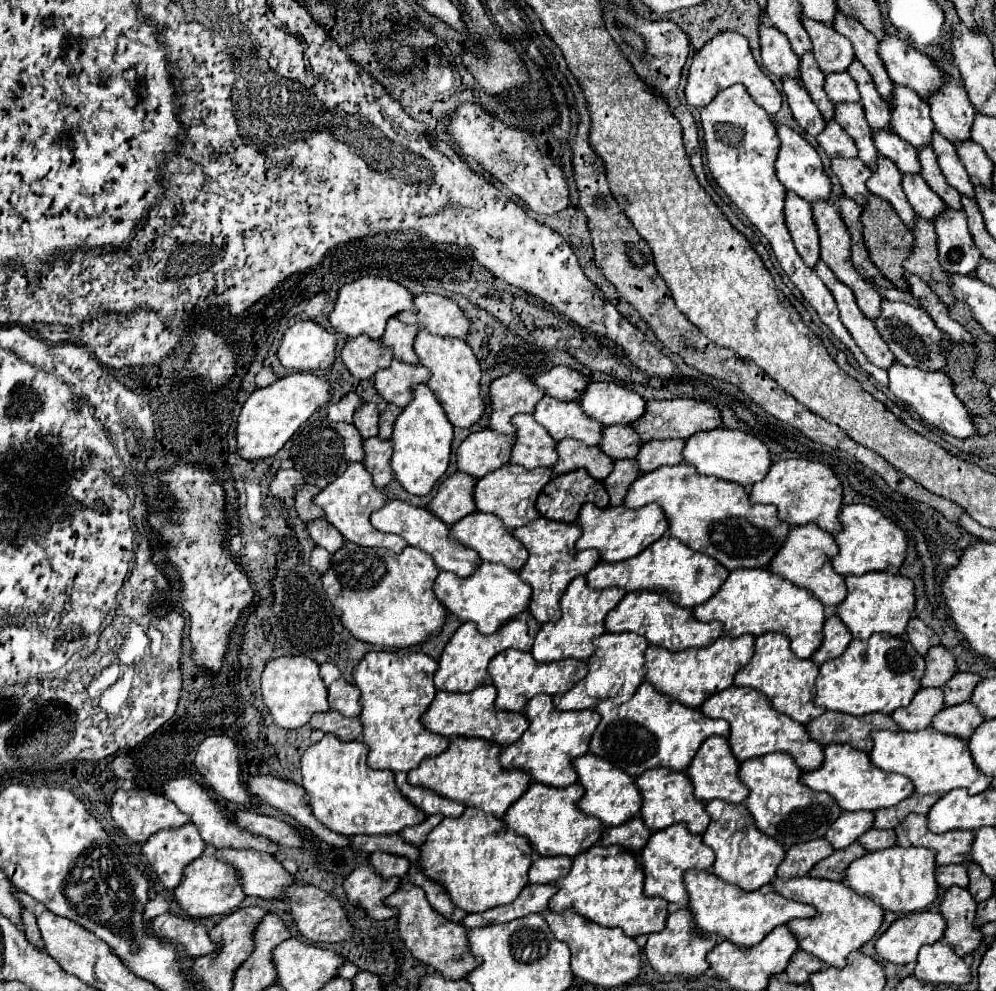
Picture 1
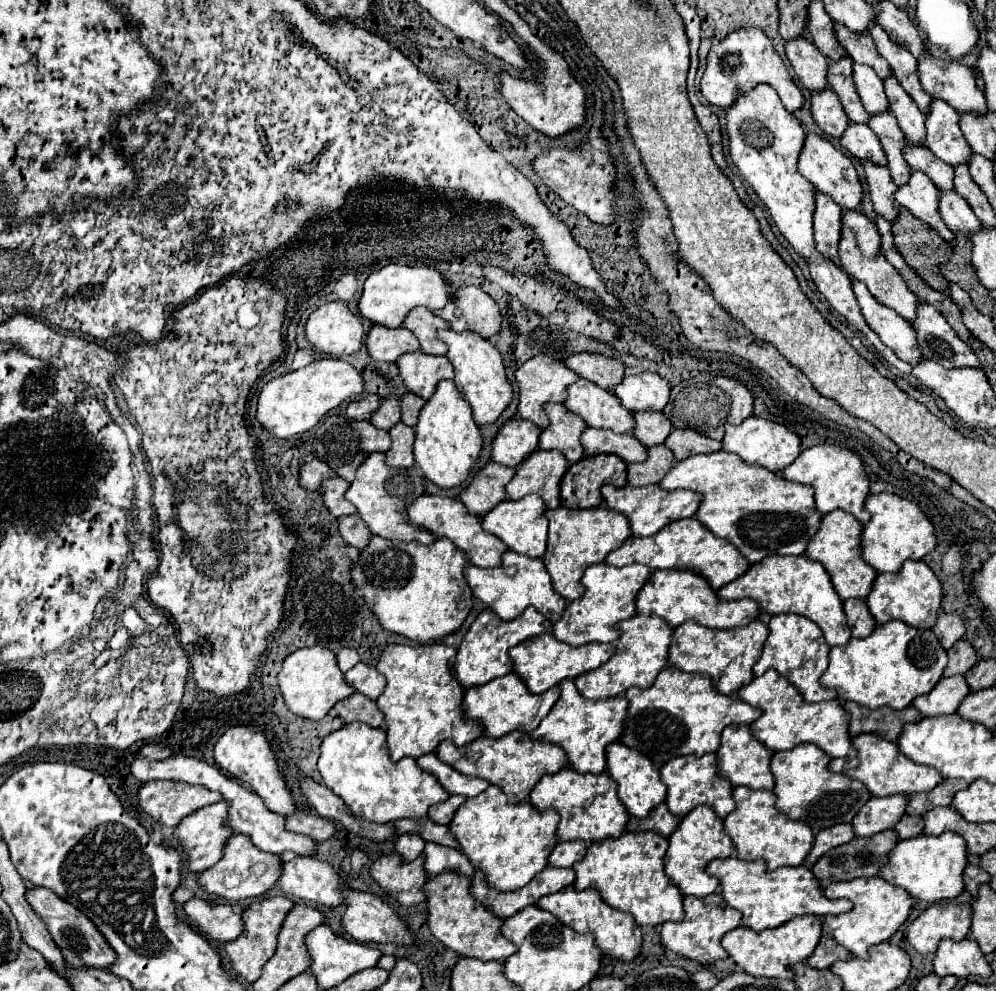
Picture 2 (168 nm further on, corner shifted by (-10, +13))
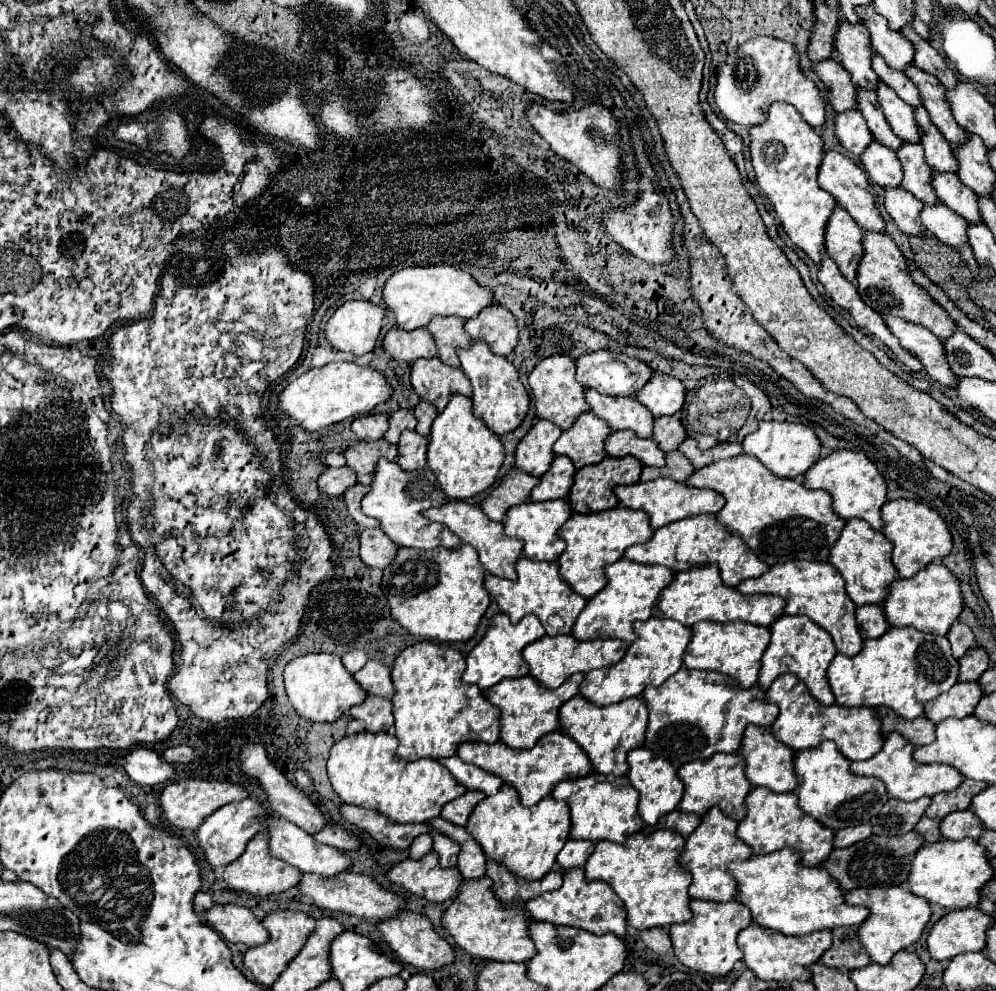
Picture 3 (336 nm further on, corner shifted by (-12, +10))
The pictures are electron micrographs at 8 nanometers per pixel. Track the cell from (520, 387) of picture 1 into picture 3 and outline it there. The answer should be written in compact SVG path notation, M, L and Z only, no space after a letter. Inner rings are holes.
M554 354L554 356L544 358L540 364L536 364L532 374L528 376L528 384L532 386L530 390L532 390L532 396L534 396L536 416L560 426L562 430L570 428L572 422L576 420L576 416L580 416L582 412L588 410L588 404L586 404L584 394L582 394L584 388L576 382L574 372L576 372L574 360L570 360L568 356Z

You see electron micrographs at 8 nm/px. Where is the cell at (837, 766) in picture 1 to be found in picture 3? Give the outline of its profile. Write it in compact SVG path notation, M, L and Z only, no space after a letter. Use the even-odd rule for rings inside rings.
M890 732L884 736L884 746L878 754L874 754L872 758L864 760L864 762L852 762L850 770L858 776L874 776L878 780L884 782L888 794L896 800L904 800L904 802L912 802L916 798L922 796L934 796L938 792L950 792L954 788L958 788L958 784L962 782L962 776L958 770L944 766L944 764L918 764L912 758L914 746L910 742L906 742L898 732Z

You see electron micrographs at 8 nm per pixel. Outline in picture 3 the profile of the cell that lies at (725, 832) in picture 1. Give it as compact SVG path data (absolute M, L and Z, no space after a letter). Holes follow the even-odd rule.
M752 788L750 794L746 796L746 816L738 822L736 836L744 844L748 844L752 848L754 856L758 856L758 854L770 854L774 850L780 850L784 846L788 846L788 848L792 848L792 850L796 850L800 854L800 864L804 864L804 866L820 866L820 860L824 860L830 854L830 850L832 850L832 836L834 836L834 832L830 828L824 828L818 820L814 820L808 814L804 814L798 808L798 800L796 800L794 792L774 794L768 788Z

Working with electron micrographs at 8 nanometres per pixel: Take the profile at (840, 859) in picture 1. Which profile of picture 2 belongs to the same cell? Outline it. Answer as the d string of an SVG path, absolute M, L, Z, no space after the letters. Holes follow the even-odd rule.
M896 831L878 833L874 837L856 837L854 841L850 841L850 845L830 849L830 853L822 855L816 861L816 865L812 867L812 873L824 885L834 883L834 881L850 881L850 879L858 879L858 877L876 877L880 873L880 869L888 863L888 855L896 843L898 843Z

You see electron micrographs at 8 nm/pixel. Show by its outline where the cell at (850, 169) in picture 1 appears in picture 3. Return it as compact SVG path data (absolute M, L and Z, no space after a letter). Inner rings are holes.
M884 188L884 206L886 212L892 216L898 230L904 234L922 234L922 222L918 218L922 210L922 202L916 200L904 188Z

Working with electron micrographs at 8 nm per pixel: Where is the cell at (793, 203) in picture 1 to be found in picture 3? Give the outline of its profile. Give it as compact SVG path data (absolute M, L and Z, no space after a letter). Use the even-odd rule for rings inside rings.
M836 206L832 210L830 220L826 224L824 240L826 240L826 252L838 264L842 276L844 278L852 276L854 282L858 260L862 258L862 244L860 244L862 230L844 208Z

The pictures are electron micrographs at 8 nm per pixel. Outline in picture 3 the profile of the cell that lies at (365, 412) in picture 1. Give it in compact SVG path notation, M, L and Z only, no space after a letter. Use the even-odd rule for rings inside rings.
M396 410L394 414L390 414L390 428L384 434L384 438L390 444L398 444L398 438L404 430L414 430L416 428L416 418L412 410Z

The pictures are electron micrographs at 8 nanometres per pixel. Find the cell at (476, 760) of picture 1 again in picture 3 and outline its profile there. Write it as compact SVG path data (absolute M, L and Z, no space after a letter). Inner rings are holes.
M562 732L546 734L544 738L536 742L534 748L528 748L528 750L514 750L504 746L502 742L494 742L494 744L464 742L458 748L458 758L482 768L484 772L500 776L506 784L514 786L524 806L534 806L538 800L548 796L558 782L586 776L592 770L592 764L586 752L580 750L580 746L572 742L568 736L564 736Z

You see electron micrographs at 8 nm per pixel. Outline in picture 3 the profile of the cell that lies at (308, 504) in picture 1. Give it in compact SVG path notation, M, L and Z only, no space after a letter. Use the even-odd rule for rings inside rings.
M354 484L354 486L350 486L350 488L342 494L342 498L344 498L346 508L348 508L348 512L350 512L350 516L354 518L356 524L360 524L360 526L364 526L364 528L374 528L374 526L378 526L378 522L376 522L374 518L366 516L366 514L360 510L360 500L362 500L362 496L364 496L366 492L368 492L368 486Z

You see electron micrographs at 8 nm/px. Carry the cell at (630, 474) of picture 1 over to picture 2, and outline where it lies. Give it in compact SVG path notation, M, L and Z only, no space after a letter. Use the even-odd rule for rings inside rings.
M666 445L650 447L648 459L644 463L628 465L628 483L630 485L646 485L660 483L664 475L674 467L674 453Z

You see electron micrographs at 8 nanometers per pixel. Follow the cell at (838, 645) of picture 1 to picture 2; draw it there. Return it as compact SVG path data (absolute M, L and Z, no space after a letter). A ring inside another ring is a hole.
M848 599L848 601L844 601L844 611L848 615L848 625L852 629L852 637L868 637L874 631L876 621L874 621L866 601Z

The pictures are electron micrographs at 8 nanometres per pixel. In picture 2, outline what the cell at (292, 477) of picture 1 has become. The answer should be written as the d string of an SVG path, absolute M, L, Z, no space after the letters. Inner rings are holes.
M312 459L308 461L302 469L300 469L300 485L308 491L320 491L322 489L322 481L336 477L336 473L330 469L328 463L320 461L320 459Z

